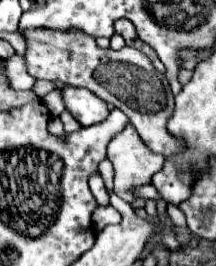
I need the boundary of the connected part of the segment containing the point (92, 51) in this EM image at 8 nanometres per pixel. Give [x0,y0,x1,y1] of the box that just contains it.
[21,29,185,157]

